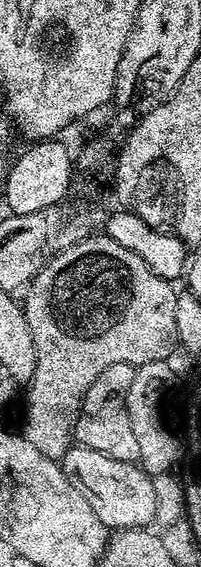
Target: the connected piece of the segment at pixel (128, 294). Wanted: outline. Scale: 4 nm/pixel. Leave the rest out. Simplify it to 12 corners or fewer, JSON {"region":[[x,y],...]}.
{"region":[[107,236],[22,305],[22,433],[60,460],[110,364],[168,362],[178,290]]}

